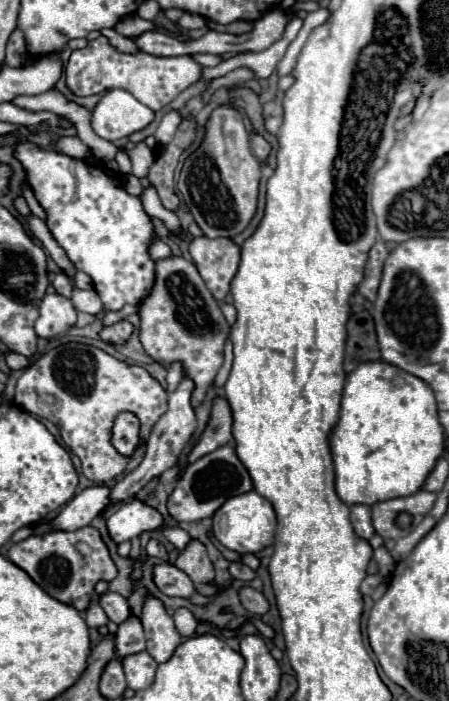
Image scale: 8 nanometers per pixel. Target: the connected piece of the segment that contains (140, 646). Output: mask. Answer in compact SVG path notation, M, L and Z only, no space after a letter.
M133 613L129 615L129 619L125 619L125 623L119 625L115 643L117 643L117 657L119 659L139 653L139 651L145 651L143 627L141 627L141 621Z

